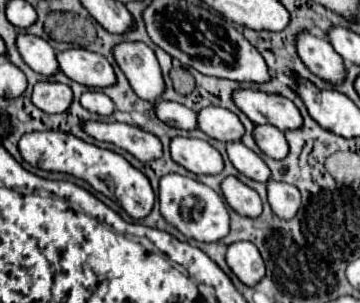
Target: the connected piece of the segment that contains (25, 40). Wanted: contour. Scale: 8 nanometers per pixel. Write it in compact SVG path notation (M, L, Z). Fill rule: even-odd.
M20 34L16 38L16 48L22 56L22 60L38 74L44 76L52 76L54 72L58 72L58 64L56 64L56 52L54 48L32 34Z

